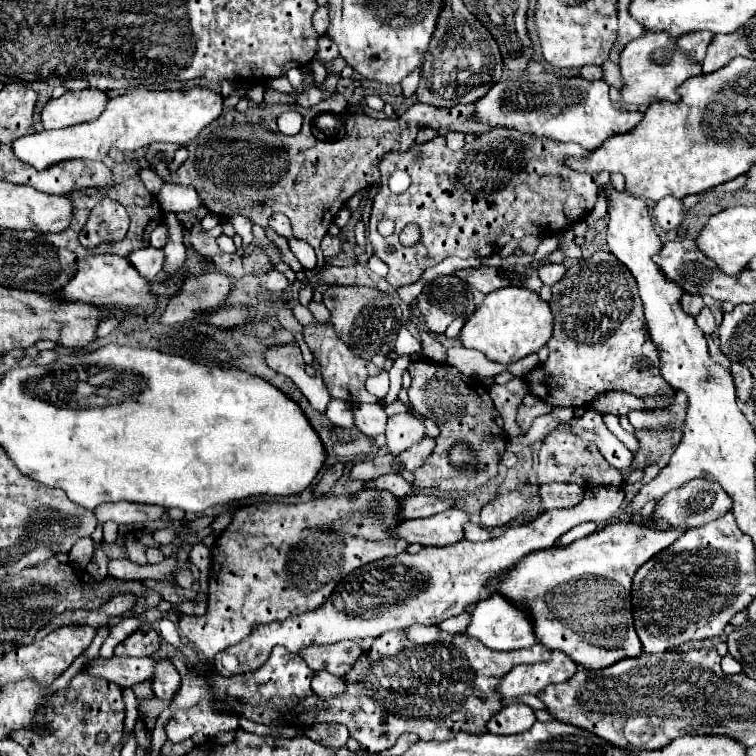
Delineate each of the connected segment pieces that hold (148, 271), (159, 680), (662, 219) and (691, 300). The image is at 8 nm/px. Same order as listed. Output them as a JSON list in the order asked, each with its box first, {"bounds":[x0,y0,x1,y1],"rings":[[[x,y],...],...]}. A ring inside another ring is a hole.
[{"bounds":[126,246,164,280],"rings":[[[148,246],[148,248],[140,248],[140,250],[130,252],[126,256],[126,260],[140,272],[140,276],[152,280],[162,270],[164,254],[162,254],[162,250]]]},{"bounds":[152,660,180,700],"rings":[[[160,660],[158,668],[156,668],[156,676],[152,680],[154,696],[172,700],[172,696],[178,692],[178,688],[180,688],[180,674],[178,674],[178,670],[172,666],[170,660]]]},{"bounds":[652,196,686,230],"rings":[[[666,196],[662,198],[654,208],[652,208],[652,216],[656,218],[656,222],[664,228],[664,230],[674,230],[680,226],[680,222],[686,216],[686,208],[684,208],[684,200],[678,200],[674,196]]]},{"bounds":[680,294,704,316],"rings":[[[682,294],[680,296],[680,306],[684,312],[688,312],[690,316],[698,316],[698,312],[704,308],[704,302],[702,302],[702,296],[692,296],[692,294]]]}]

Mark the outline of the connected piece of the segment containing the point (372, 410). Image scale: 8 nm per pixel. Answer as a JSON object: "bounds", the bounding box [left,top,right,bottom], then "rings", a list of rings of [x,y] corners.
{"bounds":[354,404,388,438],"rings":[[[360,404],[360,408],[354,408],[356,428],[368,438],[376,438],[384,434],[386,420],[388,416],[380,404]]]}

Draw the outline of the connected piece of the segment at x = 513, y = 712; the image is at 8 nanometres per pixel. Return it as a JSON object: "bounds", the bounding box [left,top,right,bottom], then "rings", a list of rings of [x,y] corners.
{"bounds":[486,704,536,734],"rings":[[[510,704],[502,708],[492,720],[486,724],[490,734],[520,734],[532,728],[536,722],[534,710],[526,704]]]}

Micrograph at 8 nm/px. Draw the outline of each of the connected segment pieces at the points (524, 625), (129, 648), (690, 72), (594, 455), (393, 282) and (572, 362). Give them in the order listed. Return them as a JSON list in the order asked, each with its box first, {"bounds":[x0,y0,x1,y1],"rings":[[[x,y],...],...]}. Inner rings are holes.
[{"bounds":[460,594,536,650],"rings":[[[492,594],[490,598],[480,600],[474,612],[470,614],[470,624],[460,634],[478,640],[492,650],[520,650],[520,648],[530,648],[536,642],[532,620],[528,620],[528,614],[522,608],[510,604],[510,600],[506,600],[500,594]]]},{"bounds":[114,624,160,656],"rings":[[[144,624],[140,626],[140,630],[128,636],[128,640],[118,644],[114,654],[116,656],[152,656],[158,648],[160,648],[158,632],[150,624]]]},{"bounds":[620,32,702,104],"rings":[[[646,32],[642,38],[632,40],[620,54],[620,70],[624,78],[624,88],[620,92],[626,104],[652,104],[656,100],[672,100],[678,102],[680,94],[678,86],[702,72],[702,64],[690,58],[684,50],[678,48],[676,38],[668,36],[668,32]]]},{"bounds":[538,423,624,488],"rings":[[[563,423],[542,442],[540,448],[540,460],[538,460],[538,484],[548,482],[572,482],[582,488],[594,488],[594,486],[624,486],[624,476],[620,470],[610,466],[606,458],[600,454],[594,442],[575,436],[570,431],[570,424]]]},{"bounds":[370,128,596,288],"rings":[[[496,128],[492,132],[486,132],[484,136],[478,136],[476,142],[466,144],[462,150],[450,150],[446,146],[444,136],[436,136],[434,140],[426,144],[414,144],[404,154],[388,154],[380,162],[382,172],[382,186],[380,192],[374,198],[372,216],[370,216],[370,242],[374,248],[374,254],[380,256],[390,272],[386,276],[386,282],[394,288],[410,286],[414,284],[426,268],[436,266],[448,256],[460,256],[460,258],[484,258],[490,254],[496,254],[502,246],[506,246],[510,240],[522,240],[524,236],[554,236],[558,232],[568,230],[578,220],[584,220],[590,210],[596,204],[596,176],[594,174],[580,174],[574,172],[564,164],[566,158],[588,158],[592,152],[578,144],[564,144],[550,138],[536,138],[530,132],[518,132],[514,128]],[[394,170],[406,170],[412,178],[412,186],[404,194],[394,194],[386,178]],[[572,178],[572,188],[562,190],[560,180]],[[382,218],[390,218],[396,224],[396,230],[392,236],[384,238],[378,234],[376,224]],[[406,224],[418,224],[422,230],[422,240],[416,246],[402,246],[398,242],[398,234]],[[394,244],[396,252],[386,252],[386,246]]]},{"bounds":[526,252,674,408],"rings":[[[596,252],[588,260],[572,264],[560,282],[552,286],[550,310],[554,316],[554,334],[548,340],[550,356],[544,364],[536,366],[526,374],[528,390],[538,396],[542,402],[568,408],[590,408],[594,400],[610,390],[630,392],[638,398],[654,396],[654,394],[673,394],[674,389],[660,374],[660,356],[652,338],[648,336],[646,316],[642,310],[642,300],[638,296],[636,280],[616,260],[612,252]]]}]

